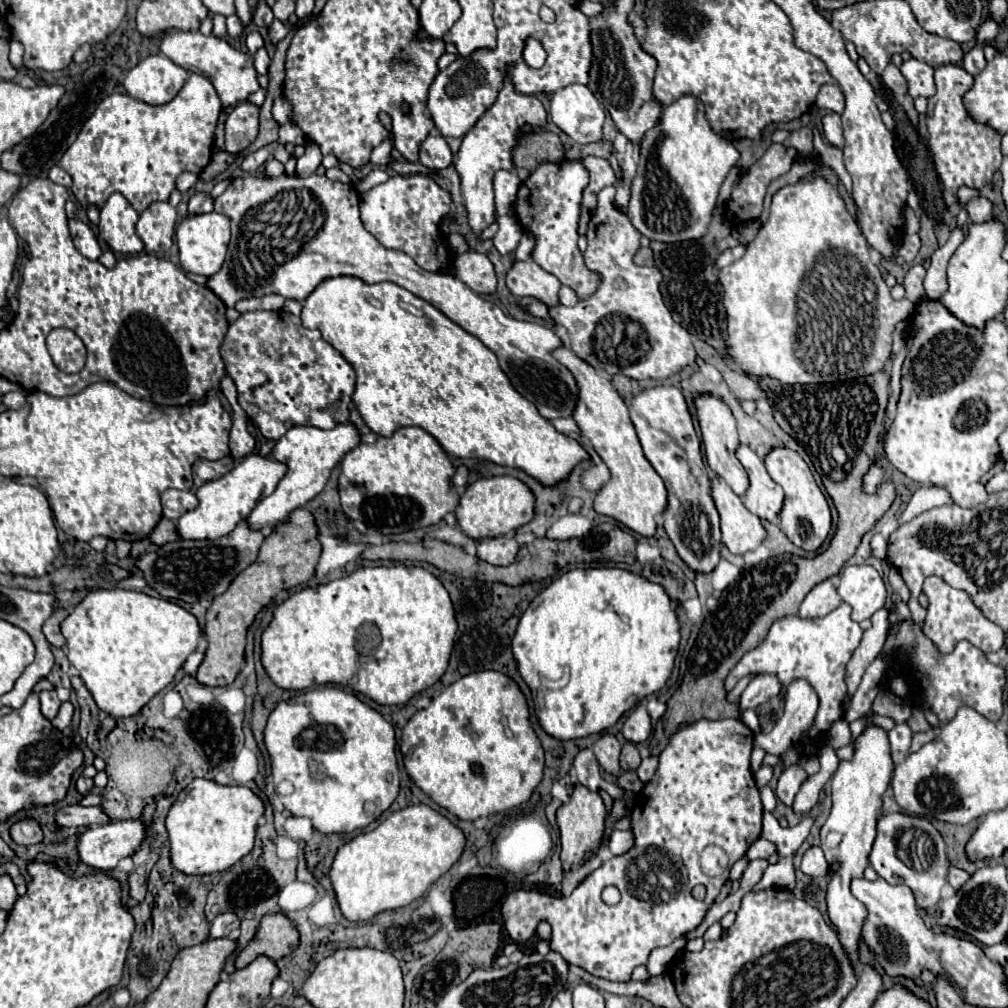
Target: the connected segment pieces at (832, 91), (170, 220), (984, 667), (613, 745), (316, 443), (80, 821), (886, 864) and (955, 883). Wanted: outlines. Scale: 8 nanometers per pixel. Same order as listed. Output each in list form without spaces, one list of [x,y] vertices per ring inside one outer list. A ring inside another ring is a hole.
[[[824,83],[816,97],[816,107],[834,111],[834,113],[842,113],[844,111],[844,95],[842,95],[840,87],[836,83]]]
[[[152,203],[136,223],[136,233],[142,239],[148,253],[164,253],[172,247],[174,227],[176,227],[176,209],[170,203]]]
[[[898,601],[894,611],[888,615],[890,619],[890,631],[886,637],[886,645],[880,653],[880,657],[886,657],[894,663],[900,663],[904,659],[914,663],[916,677],[924,675],[924,701],[926,709],[936,713],[940,723],[948,723],[958,707],[968,705],[974,707],[980,715],[984,715],[990,721],[998,721],[1004,713],[1004,687],[1006,687],[1006,671],[1004,667],[998,667],[986,659],[986,655],[976,649],[968,641],[958,641],[952,653],[938,653],[938,647],[922,633],[922,627],[912,621],[910,609],[904,601]],[[894,623],[900,623],[898,631],[894,631]]]
[[[602,735],[596,743],[594,743],[594,755],[598,759],[598,763],[612,775],[616,775],[620,771],[620,741],[614,735]]]
[[[338,423],[334,429],[318,429],[312,425],[298,425],[292,427],[284,437],[278,439],[276,447],[274,447],[274,459],[284,461],[288,465],[288,473],[284,475],[284,479],[278,483],[276,491],[268,497],[264,497],[256,509],[250,513],[248,523],[252,525],[252,529],[264,529],[264,527],[272,527],[278,521],[284,521],[284,517],[288,517],[288,513],[292,513],[292,509],[298,509],[302,505],[306,505],[310,499],[314,499],[326,485],[330,471],[340,463],[342,455],[352,451],[356,445],[360,443],[360,435],[354,423]]]
[[[66,805],[54,815],[56,825],[60,827],[88,827],[94,823],[108,823],[110,819],[104,815],[100,807],[82,807],[82,805]]]
[[[888,813],[878,819],[878,835],[870,851],[870,865],[888,883],[904,883],[912,889],[916,903],[928,911],[928,915],[938,913],[940,891],[946,883],[948,857],[946,845],[938,829],[924,817],[914,817],[906,813]]]
[[[950,867],[950,873],[948,873],[948,883],[954,887],[954,889],[960,889],[966,881],[970,879],[970,875],[962,869],[956,869],[956,867]]]

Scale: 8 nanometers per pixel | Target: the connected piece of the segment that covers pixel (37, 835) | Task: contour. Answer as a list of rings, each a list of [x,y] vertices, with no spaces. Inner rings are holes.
[[[32,818],[20,819],[10,827],[10,837],[18,845],[32,845],[43,841],[43,832],[40,831],[39,824]],[[24,828],[24,831],[22,829]]]

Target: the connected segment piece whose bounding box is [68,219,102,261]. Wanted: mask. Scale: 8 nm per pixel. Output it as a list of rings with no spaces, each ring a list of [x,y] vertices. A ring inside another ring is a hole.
[[[70,219],[70,221],[68,221],[68,227],[70,227],[70,233],[72,233],[72,239],[74,239],[76,249],[78,249],[86,259],[98,261],[98,257],[100,257],[102,251],[100,251],[98,239],[96,239],[96,235],[92,233],[92,229],[90,229],[86,223],[78,221],[78,219]]]

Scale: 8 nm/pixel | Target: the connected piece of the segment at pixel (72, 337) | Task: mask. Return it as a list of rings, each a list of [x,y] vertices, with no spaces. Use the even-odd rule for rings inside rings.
[[[54,329],[48,339],[48,352],[57,368],[67,374],[82,370],[86,361],[84,343],[70,329]]]

